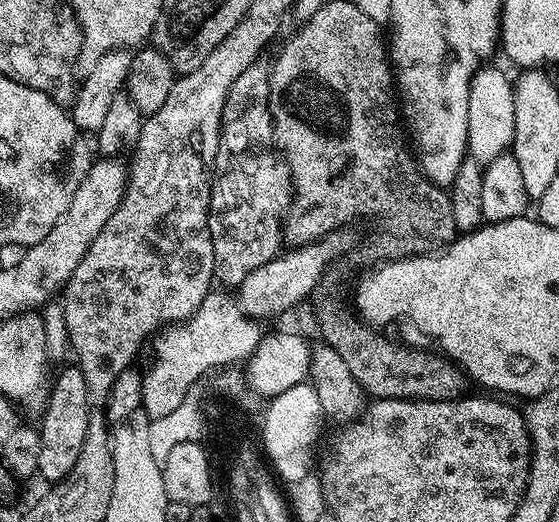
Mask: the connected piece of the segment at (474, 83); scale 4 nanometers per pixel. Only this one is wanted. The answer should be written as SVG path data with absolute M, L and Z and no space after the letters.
M490 65L479 66L474 72L468 93L468 155L483 165L496 161L496 157L513 148L516 129L514 83L500 68L486 66Z

